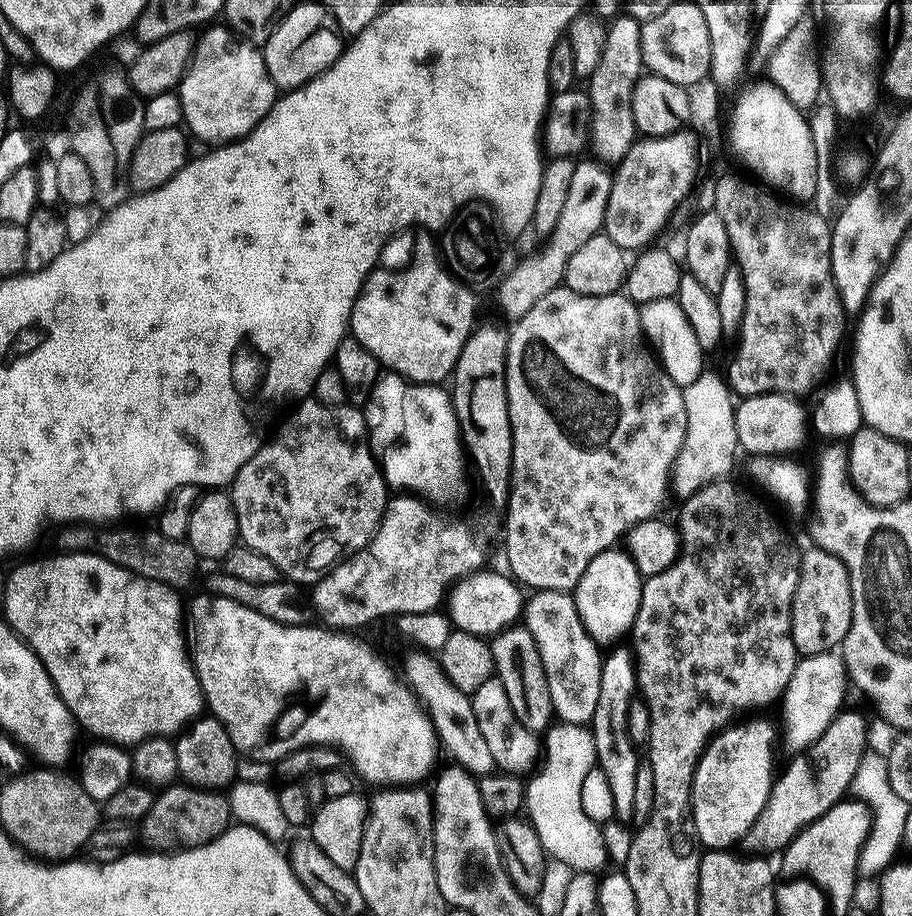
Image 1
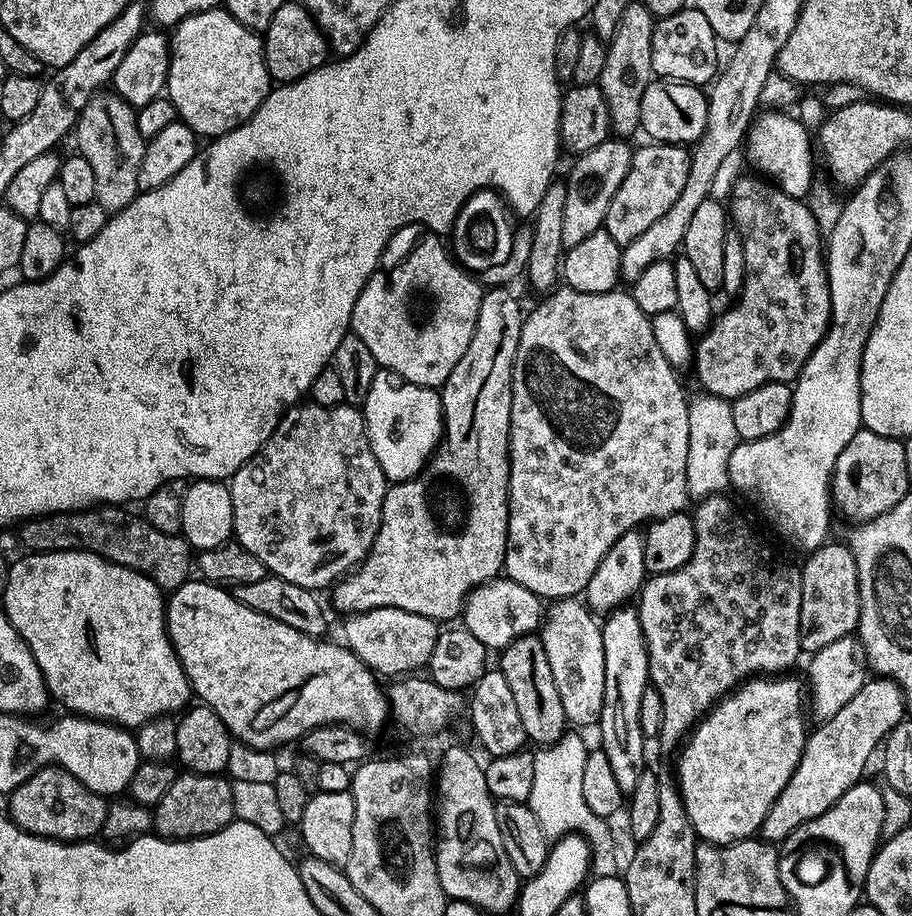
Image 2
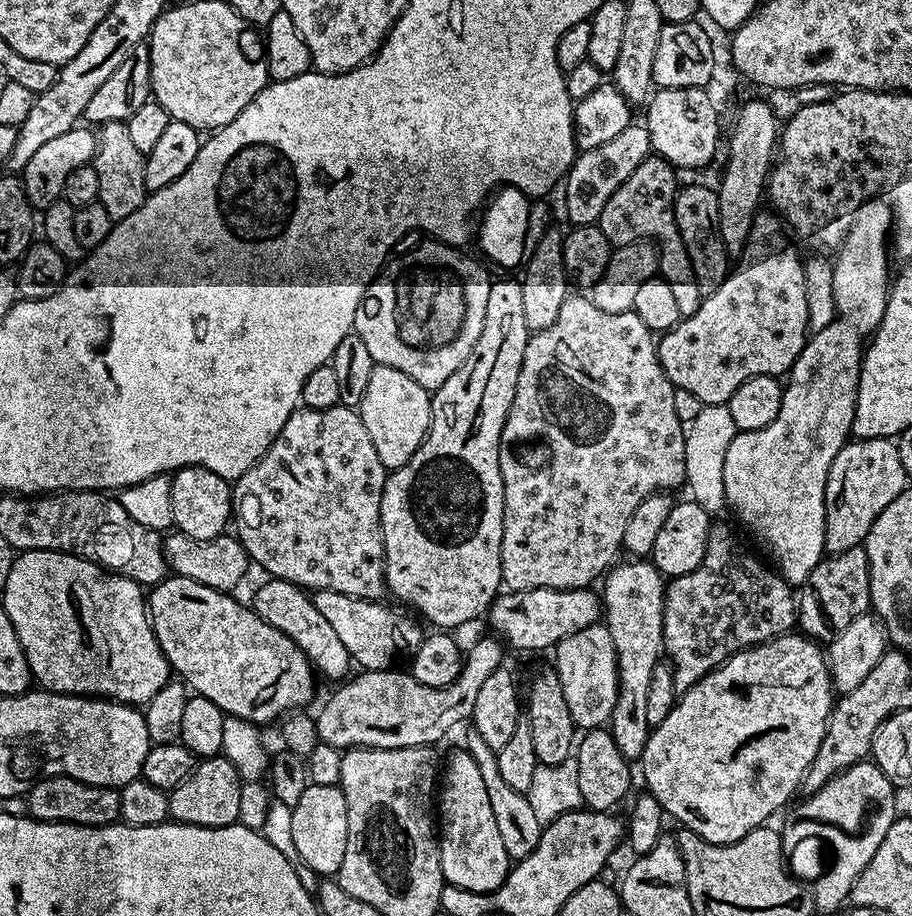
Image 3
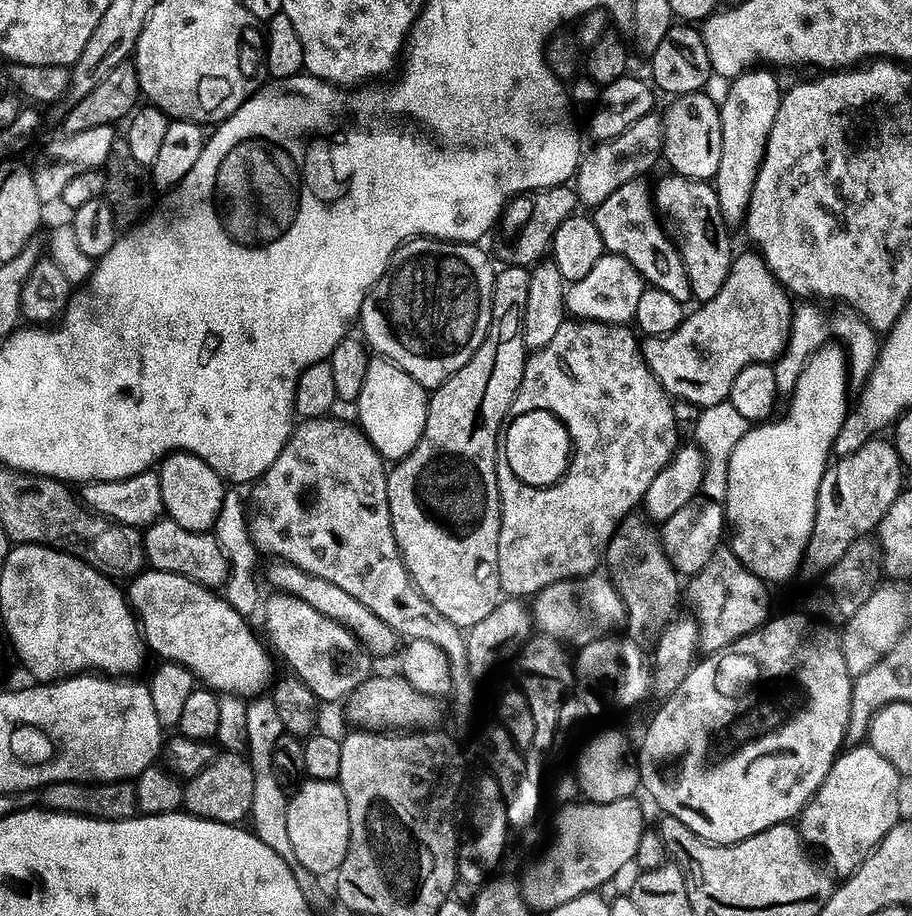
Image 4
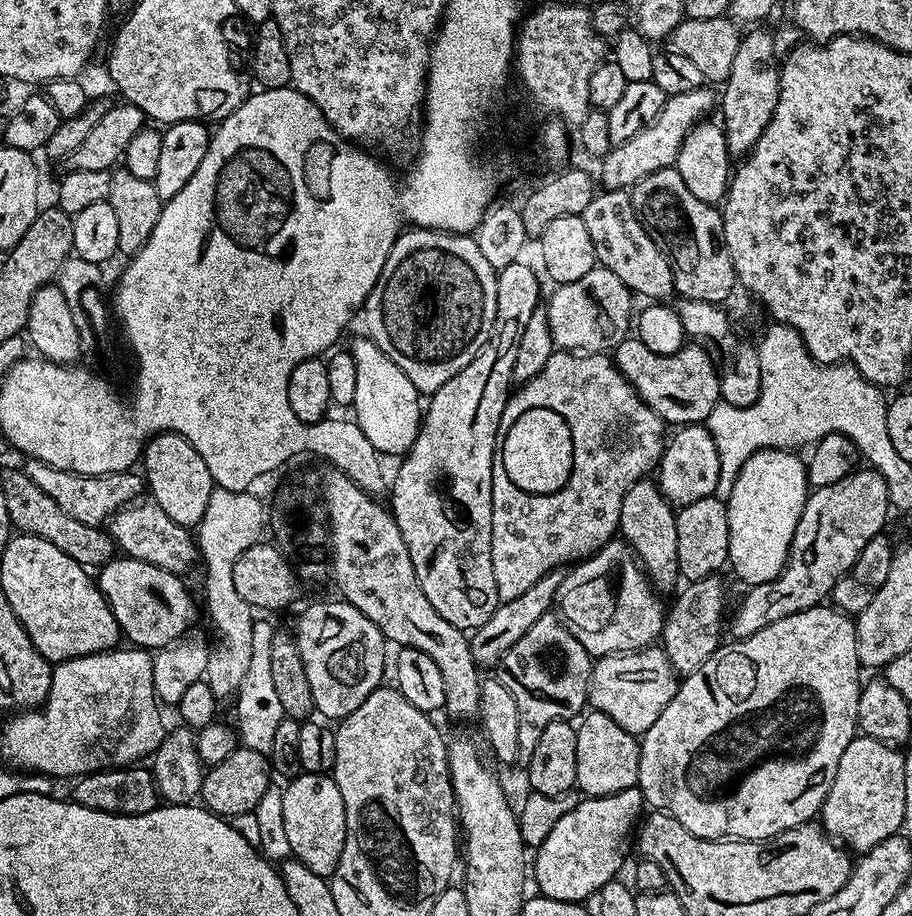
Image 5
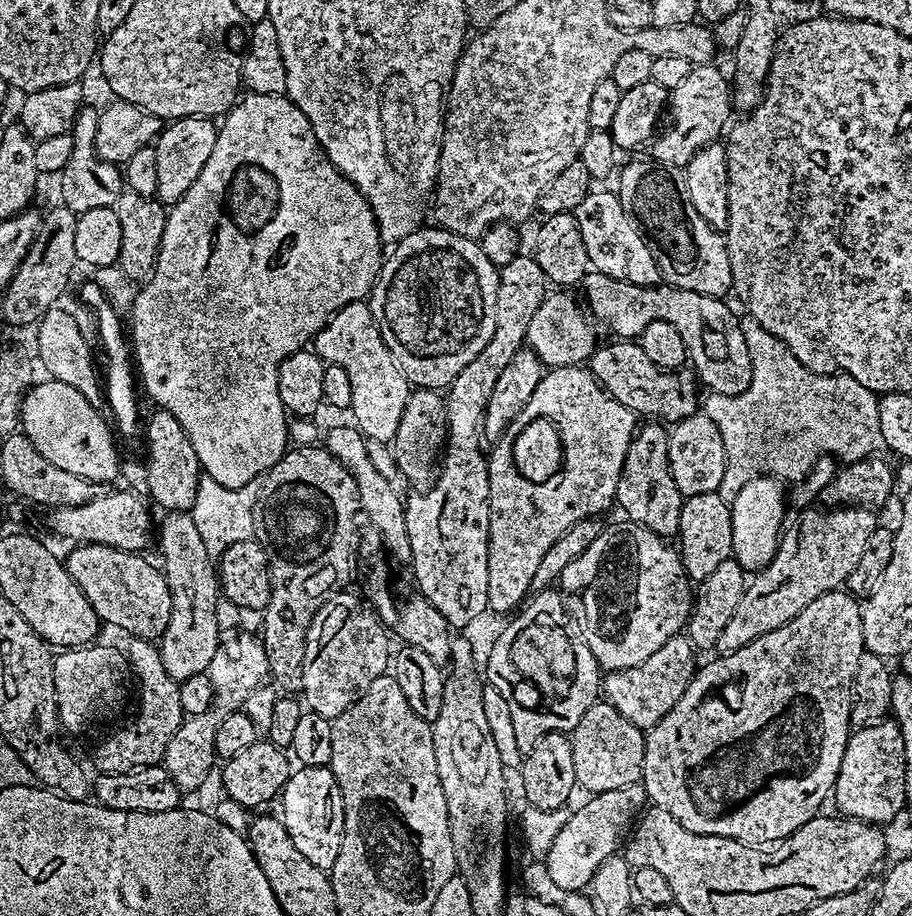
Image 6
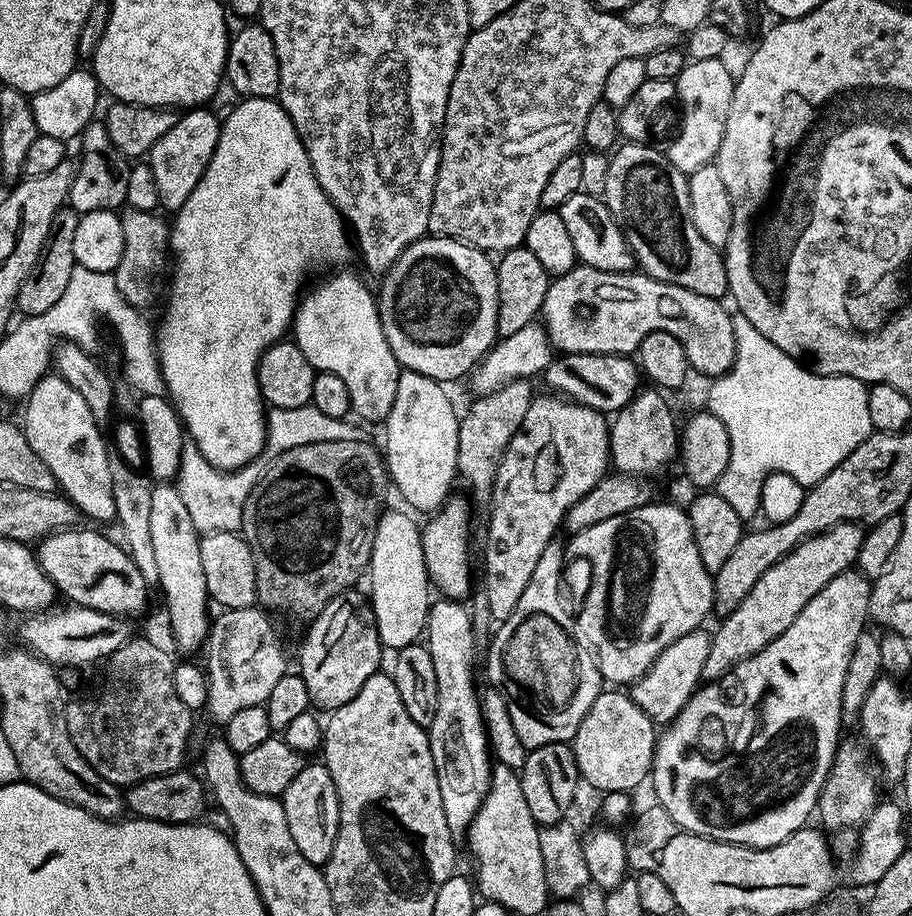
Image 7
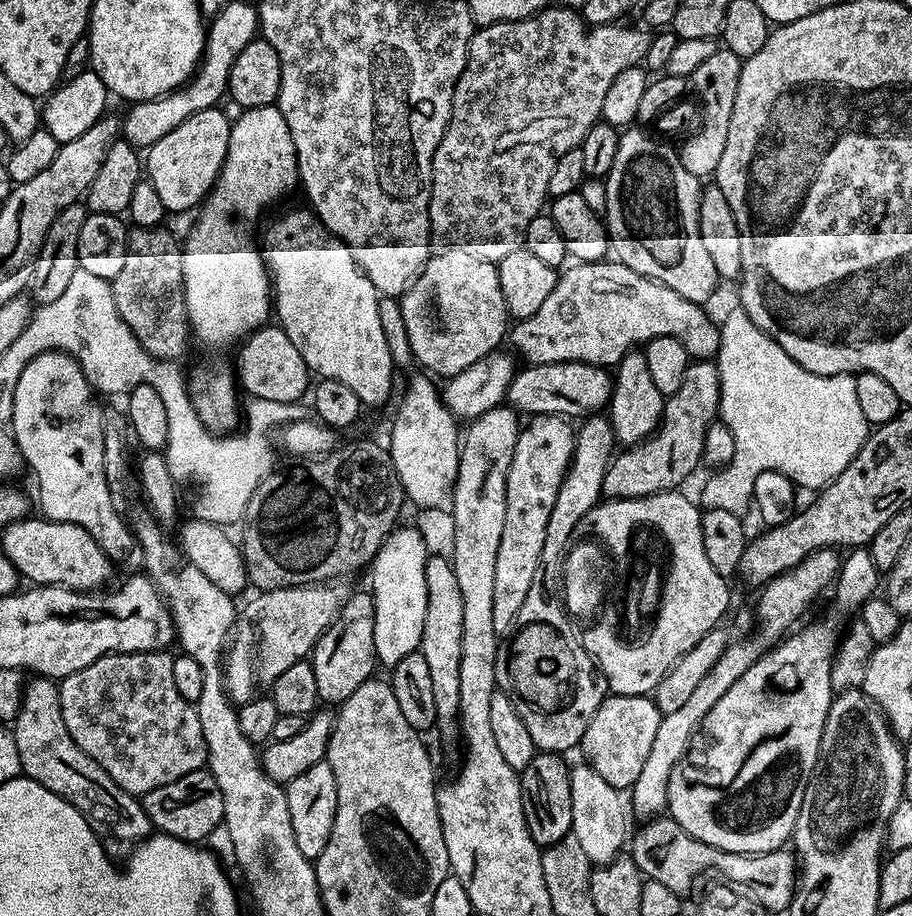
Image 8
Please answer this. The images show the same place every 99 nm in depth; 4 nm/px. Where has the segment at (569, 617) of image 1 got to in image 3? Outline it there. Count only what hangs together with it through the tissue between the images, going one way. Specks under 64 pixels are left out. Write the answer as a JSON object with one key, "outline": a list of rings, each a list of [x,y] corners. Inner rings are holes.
{"outline":[[[597,622],[562,638],[554,649],[554,655],[554,667],[562,682],[562,694],[566,698],[566,706],[570,706],[570,718],[574,718],[577,729],[587,730],[607,725],[612,719],[618,694],[614,638],[610,638],[607,624]]]}

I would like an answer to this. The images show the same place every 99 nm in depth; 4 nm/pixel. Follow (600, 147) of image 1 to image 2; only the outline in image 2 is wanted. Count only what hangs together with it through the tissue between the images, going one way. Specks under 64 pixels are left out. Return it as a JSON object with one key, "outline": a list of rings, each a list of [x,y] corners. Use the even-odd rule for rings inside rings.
{"outline":[[[634,2],[626,6],[626,14],[622,14],[622,22],[618,22],[618,30],[607,45],[606,66],[602,66],[598,83],[606,100],[611,131],[620,138],[632,138],[635,132],[641,131],[642,94],[646,94],[646,86],[650,86],[654,79],[652,39],[656,22],[657,17],[646,10],[644,3]]]}

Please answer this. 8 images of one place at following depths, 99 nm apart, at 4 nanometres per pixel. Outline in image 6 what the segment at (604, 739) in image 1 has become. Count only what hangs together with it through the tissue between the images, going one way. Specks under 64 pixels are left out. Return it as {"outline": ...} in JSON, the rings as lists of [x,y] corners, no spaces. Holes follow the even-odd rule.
{"outline":[[[644,422],[637,427],[636,436],[630,442],[630,450],[626,450],[626,462],[622,466],[622,474],[618,478],[618,490],[615,503],[620,504],[623,515],[636,524],[646,526],[646,530],[654,530],[659,536],[672,538],[679,533],[682,522],[682,506],[686,497],[678,490],[674,482],[674,474],[670,472],[669,429],[660,422]]]}

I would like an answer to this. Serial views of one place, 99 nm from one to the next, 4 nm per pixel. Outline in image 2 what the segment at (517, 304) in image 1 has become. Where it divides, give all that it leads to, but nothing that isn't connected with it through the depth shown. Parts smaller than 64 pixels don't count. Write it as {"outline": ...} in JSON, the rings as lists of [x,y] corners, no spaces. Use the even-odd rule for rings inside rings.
{"outline":[[[609,138],[594,146],[594,150],[571,161],[572,169],[566,179],[566,218],[562,218],[562,242],[565,249],[578,246],[582,238],[590,238],[590,234],[603,229],[606,210],[630,170],[634,148],[628,144],[631,143],[624,138]]]}

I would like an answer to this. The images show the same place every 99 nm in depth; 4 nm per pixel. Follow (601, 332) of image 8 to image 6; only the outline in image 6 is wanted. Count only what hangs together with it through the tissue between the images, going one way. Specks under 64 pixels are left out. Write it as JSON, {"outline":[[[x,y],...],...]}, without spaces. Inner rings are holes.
{"outline":[[[592,270],[584,277],[582,289],[588,295],[586,308],[596,315],[616,338],[638,338],[650,322],[670,322],[678,329],[682,342],[686,342],[688,359],[701,385],[708,392],[727,396],[742,394],[752,381],[750,350],[746,350],[746,338],[742,334],[740,316],[732,313],[718,296],[698,294],[694,290],[682,290],[671,286],[634,286],[625,280],[615,280],[606,274]]]}

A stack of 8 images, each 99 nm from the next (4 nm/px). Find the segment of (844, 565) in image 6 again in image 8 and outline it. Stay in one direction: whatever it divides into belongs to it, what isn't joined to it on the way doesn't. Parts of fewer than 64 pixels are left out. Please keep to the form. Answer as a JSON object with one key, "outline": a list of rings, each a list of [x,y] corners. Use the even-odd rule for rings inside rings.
{"outline":[[[819,548],[812,552],[802,562],[798,562],[796,568],[786,570],[780,576],[769,580],[767,584],[759,589],[760,597],[756,600],[756,616],[754,612],[754,628],[756,633],[748,636],[745,640],[733,639],[725,648],[724,652],[714,662],[714,666],[698,686],[686,698],[686,702],[678,710],[670,710],[663,713],[658,722],[658,734],[654,734],[654,742],[650,745],[650,755],[642,766],[642,774],[634,781],[630,789],[630,808],[636,812],[640,818],[655,818],[667,809],[668,806],[668,787],[670,786],[670,774],[674,766],[688,752],[688,747],[692,741],[692,736],[698,730],[702,718],[714,710],[718,703],[718,698],[754,666],[754,662],[771,652],[781,640],[789,635],[792,623],[811,606],[816,600],[816,595],[824,587],[831,585],[836,577],[840,575],[840,565],[842,556],[836,548]],[[789,627],[789,628],[788,628]],[[636,811],[636,812],[635,812]]]}

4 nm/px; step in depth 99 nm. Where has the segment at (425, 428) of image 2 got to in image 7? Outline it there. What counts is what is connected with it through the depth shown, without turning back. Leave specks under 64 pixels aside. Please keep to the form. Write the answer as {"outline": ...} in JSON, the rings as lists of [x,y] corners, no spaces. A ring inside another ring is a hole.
{"outline":[[[348,270],[337,271],[340,272],[337,276],[322,281],[297,303],[290,332],[298,350],[306,354],[313,368],[338,374],[338,378],[346,382],[352,412],[360,415],[361,421],[384,422],[397,393],[400,363],[386,342],[373,289],[371,292],[358,277],[344,271]]]}

